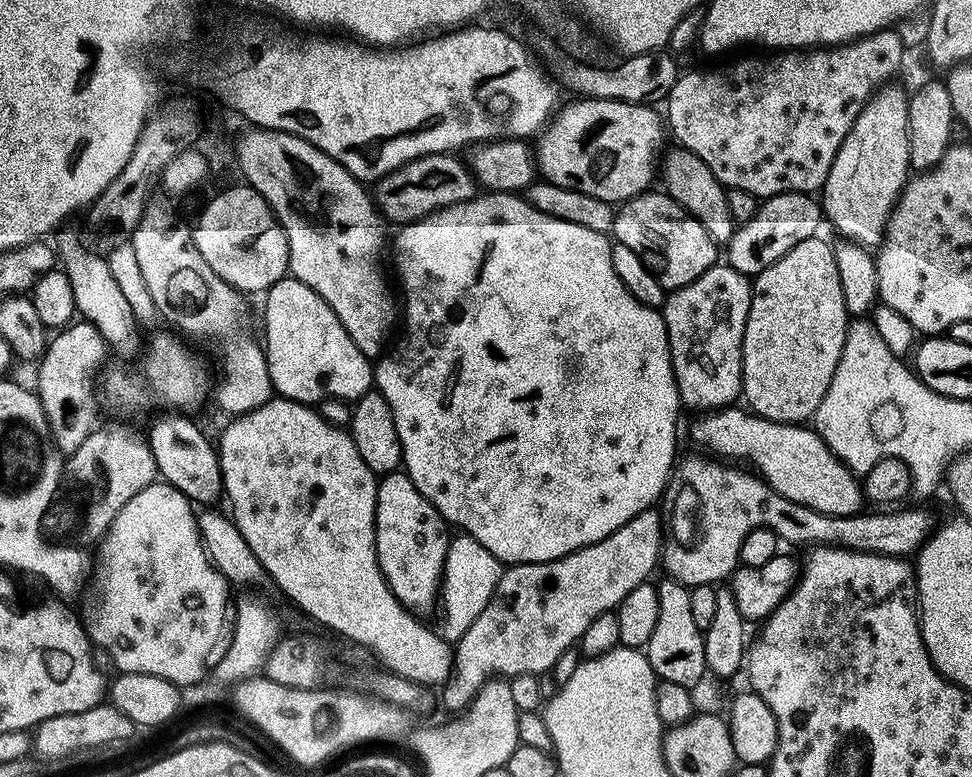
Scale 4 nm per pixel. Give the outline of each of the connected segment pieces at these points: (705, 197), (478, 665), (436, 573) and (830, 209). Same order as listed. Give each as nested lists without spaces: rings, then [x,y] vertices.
[[[679,146],[670,148],[662,156],[663,191],[667,192],[674,202],[678,202],[678,206],[684,209],[685,213],[695,217],[717,245],[725,245],[731,240],[736,229],[735,217],[728,201],[728,189],[718,178],[714,178],[714,170],[710,170],[710,166],[706,166],[706,162],[698,158],[698,154]]]
[[[649,510],[640,512],[634,518],[630,518],[630,522],[626,522],[626,526],[618,526],[618,530],[614,530],[614,534],[610,534],[606,538],[602,538],[598,542],[594,542],[585,548],[579,548],[577,552],[571,552],[569,556],[563,556],[557,560],[547,560],[541,564],[513,564],[505,567],[500,574],[500,581],[496,587],[496,592],[490,598],[490,602],[482,610],[482,614],[478,614],[478,618],[474,618],[472,625],[466,630],[466,634],[462,639],[455,641],[454,655],[452,657],[452,675],[450,679],[443,685],[444,704],[452,711],[452,714],[459,713],[461,710],[467,709],[468,705],[479,692],[479,688],[488,680],[489,677],[511,678],[514,676],[534,676],[539,677],[540,672],[544,674],[551,673],[552,667],[558,662],[558,658],[564,652],[569,651],[586,633],[586,628],[599,615],[604,612],[611,612],[620,607],[622,598],[626,598],[626,594],[630,594],[630,590],[634,590],[634,586],[645,583],[649,579],[648,576],[662,560],[662,516],[659,511]]]
[[[403,470],[379,477],[376,486],[376,561],[382,574],[396,596],[396,601],[409,610],[428,608],[437,603],[440,581],[444,575],[444,559],[448,553],[449,533],[444,533],[446,522],[434,510],[434,506],[414,486],[408,473]]]
[[[892,87],[881,88],[868,99],[868,105],[864,107],[862,114],[858,114],[850,134],[846,134],[822,189],[822,212],[827,223],[829,220],[841,232],[840,236],[845,241],[861,244],[869,250],[875,249],[884,239],[884,229],[888,227],[892,210],[900,198],[900,191],[910,179],[909,93]]]

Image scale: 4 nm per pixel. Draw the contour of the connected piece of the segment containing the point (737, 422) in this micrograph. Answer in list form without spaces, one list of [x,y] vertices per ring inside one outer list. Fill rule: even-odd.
[[[725,406],[701,415],[704,417],[692,424],[693,442],[705,444],[713,457],[728,462],[749,460],[760,479],[778,494],[790,498],[790,502],[825,512],[827,516],[854,516],[861,511],[862,488],[857,477],[825,446],[816,431],[798,424],[774,424],[741,408]]]

